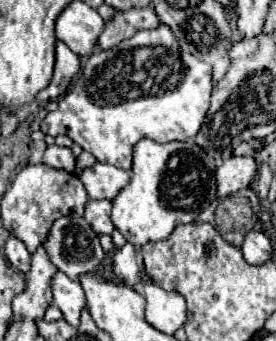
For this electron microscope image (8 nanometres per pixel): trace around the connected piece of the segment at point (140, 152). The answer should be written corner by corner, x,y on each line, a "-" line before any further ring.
145,138
133,148
131,180
113,198
111,222
133,246
165,240
177,224
197,220
197,216
215,200
215,188
215,160
207,156
193,138
167,144

